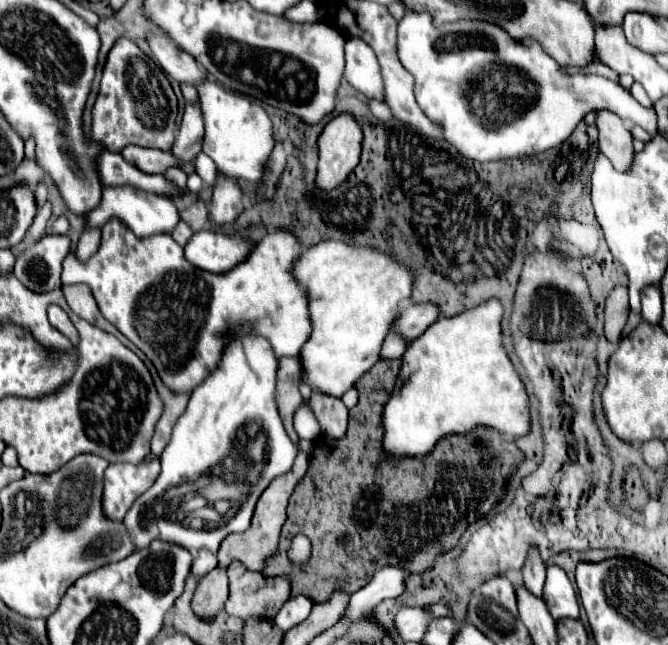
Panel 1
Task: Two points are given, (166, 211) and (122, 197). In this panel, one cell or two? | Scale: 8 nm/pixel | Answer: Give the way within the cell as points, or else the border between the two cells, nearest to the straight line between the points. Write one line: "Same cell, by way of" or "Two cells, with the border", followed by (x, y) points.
Same cell, by way of (158, 221), (132, 204)

